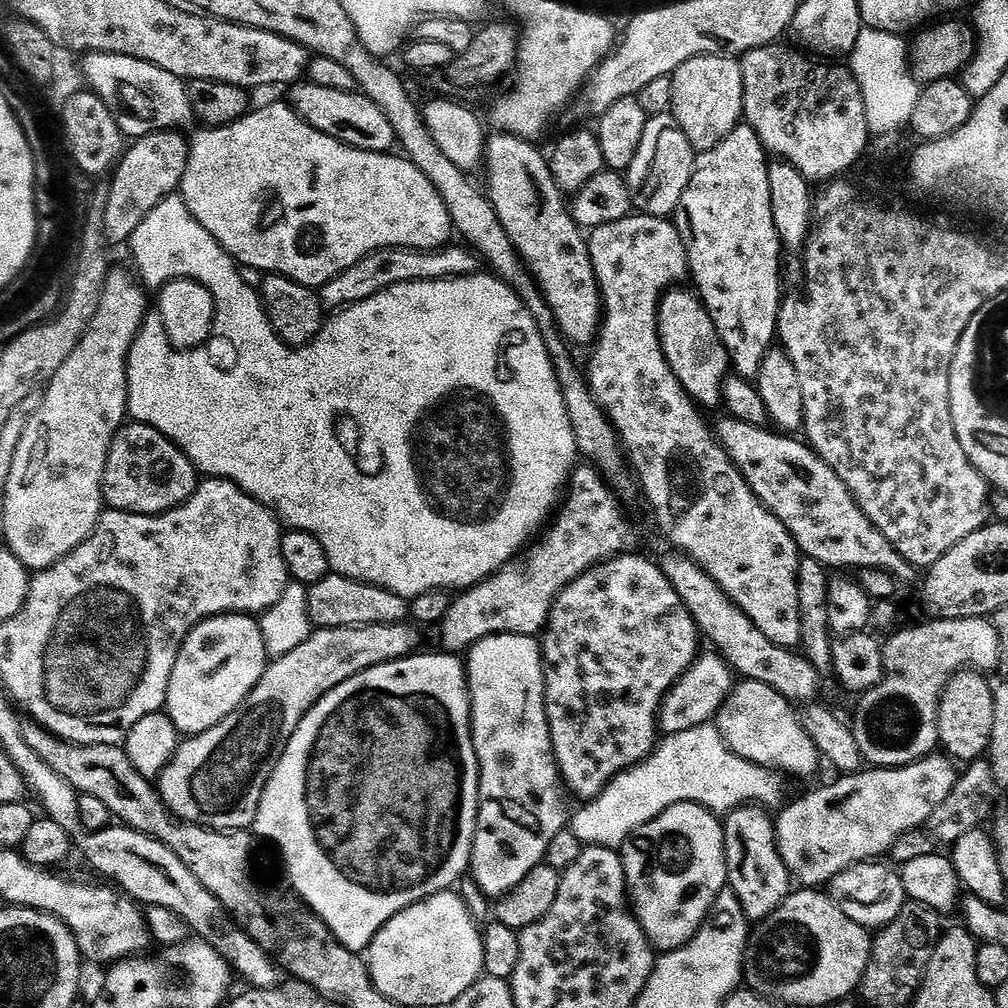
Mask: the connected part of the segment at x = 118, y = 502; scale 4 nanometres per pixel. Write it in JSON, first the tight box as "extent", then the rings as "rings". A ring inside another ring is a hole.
{"extent":[100,422,197,516],"rings":[[[128,422],[116,431],[108,447],[100,495],[103,503],[113,512],[160,516],[185,504],[196,493],[197,483],[197,468],[177,444],[149,424]]]}

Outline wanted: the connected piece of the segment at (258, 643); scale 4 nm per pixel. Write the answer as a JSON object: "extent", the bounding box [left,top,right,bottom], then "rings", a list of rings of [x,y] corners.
{"extent":[164,616,269,738],"rings":[[[212,616],[194,626],[174,662],[164,703],[166,715],[177,733],[187,738],[218,726],[254,690],[269,663],[262,630],[251,616]]]}

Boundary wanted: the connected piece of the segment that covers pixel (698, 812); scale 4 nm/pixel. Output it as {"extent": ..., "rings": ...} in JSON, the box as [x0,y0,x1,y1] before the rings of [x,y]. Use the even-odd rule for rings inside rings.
{"extent":[619,804,728,953],"rings":[[[698,804],[670,805],[660,816],[633,832],[619,853],[628,879],[631,907],[653,949],[666,953],[689,944],[697,930],[704,927],[721,895],[719,892],[725,891],[728,882],[724,861],[724,826],[718,816]]]}

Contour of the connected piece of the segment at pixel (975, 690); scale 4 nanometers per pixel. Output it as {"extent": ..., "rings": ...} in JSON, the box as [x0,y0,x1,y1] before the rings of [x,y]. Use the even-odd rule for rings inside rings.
{"extent":[936,670,994,762],"rings":[[[961,670],[944,688],[940,696],[940,707],[936,713],[938,734],[943,751],[953,761],[971,762],[985,755],[990,744],[992,723],[994,722],[993,685],[987,684],[983,675],[972,670]]]}

